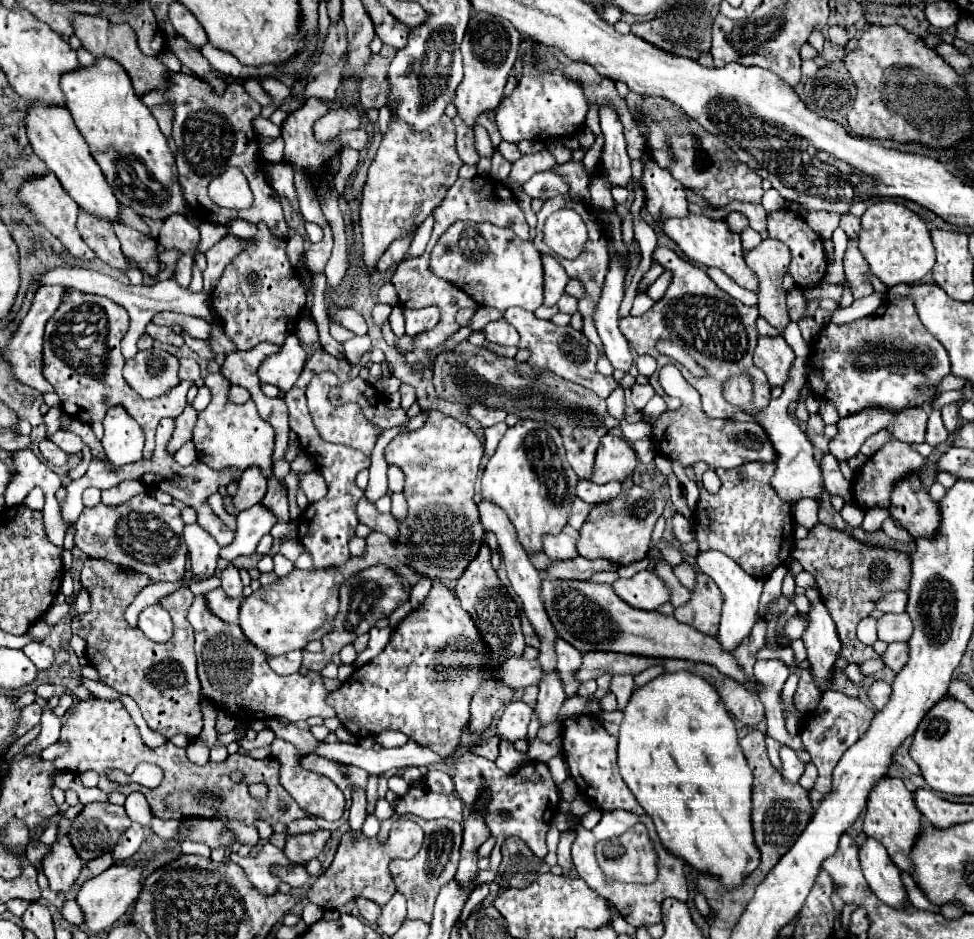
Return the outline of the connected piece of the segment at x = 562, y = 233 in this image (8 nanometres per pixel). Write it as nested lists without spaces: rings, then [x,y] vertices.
[[[574,210],[554,212],[544,226],[544,242],[562,258],[576,258],[586,244],[586,224]]]

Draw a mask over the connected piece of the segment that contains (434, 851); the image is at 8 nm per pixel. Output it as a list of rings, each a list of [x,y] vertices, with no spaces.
[[[402,816],[402,818],[410,818],[422,826],[424,844],[414,858],[392,860],[390,874],[396,884],[396,890],[402,892],[408,900],[408,918],[420,918],[424,922],[430,922],[432,910],[434,910],[434,900],[436,900],[440,888],[446,886],[456,874],[458,856],[460,856],[458,852],[460,852],[460,844],[462,844],[462,826],[460,826],[460,822],[448,820],[448,818],[438,818],[438,820],[424,820],[418,816]]]

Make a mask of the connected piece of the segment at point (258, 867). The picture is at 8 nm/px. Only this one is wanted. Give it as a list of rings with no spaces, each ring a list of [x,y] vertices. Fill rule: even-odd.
[[[264,844],[262,850],[256,856],[252,856],[252,854],[240,856],[236,852],[230,852],[230,860],[236,862],[236,864],[240,864],[242,870],[246,872],[248,880],[252,882],[252,886],[258,892],[266,894],[266,896],[276,894],[278,886],[282,882],[276,874],[272,874],[270,868],[274,864],[278,864],[278,866],[296,866],[292,860],[288,860],[284,856],[284,850],[280,850],[280,848],[272,846],[272,844]]]

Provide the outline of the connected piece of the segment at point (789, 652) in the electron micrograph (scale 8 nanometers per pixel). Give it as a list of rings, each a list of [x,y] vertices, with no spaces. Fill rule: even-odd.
[[[786,646],[786,648],[778,648],[778,650],[762,648],[762,650],[758,652],[758,660],[762,660],[762,658],[776,658],[776,660],[782,660],[784,664],[792,666],[792,664],[794,664],[794,650],[792,650],[790,646]]]

